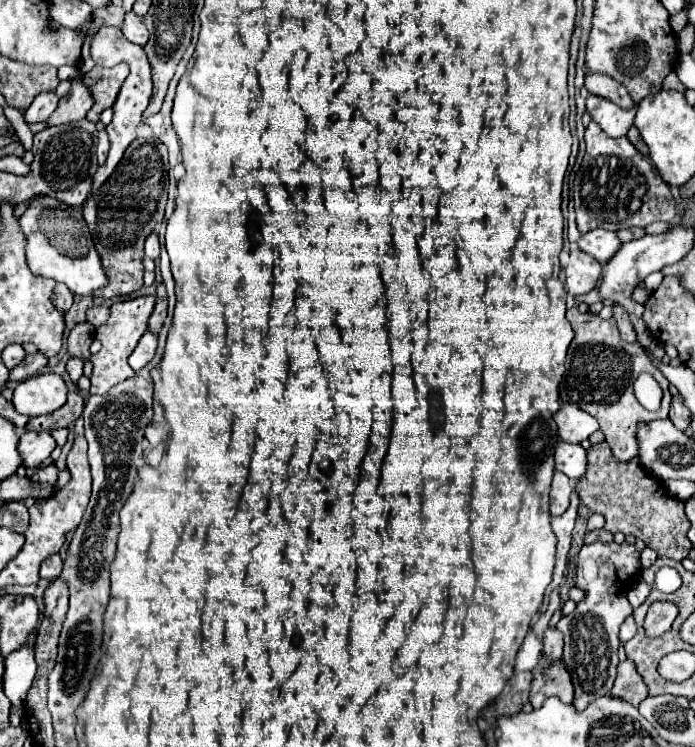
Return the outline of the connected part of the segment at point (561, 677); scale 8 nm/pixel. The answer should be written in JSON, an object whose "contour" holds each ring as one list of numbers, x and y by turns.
{"contour":[[542,655,538,665,532,669,530,703,538,709,548,697,558,697,562,703,572,703,574,687,564,663,546,663,546,655]]}

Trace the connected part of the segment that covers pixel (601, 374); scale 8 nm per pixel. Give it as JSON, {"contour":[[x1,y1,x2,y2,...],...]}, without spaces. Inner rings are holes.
{"contour":[[576,307,566,311,566,319,570,321,576,335,566,357,566,373,560,383,560,403,576,401,576,405,582,411,594,415,600,423,602,433,606,435,606,441,614,457,620,461,630,461,638,457,638,439,636,439,638,423,648,423,654,419,668,417,670,399,672,399,668,391,668,379,650,363,648,355,638,343,628,343,620,337,614,319,600,319,600,315,590,311,580,313],[642,371,648,371,652,377,656,377,656,381,664,391,662,409,656,413,646,411,634,397,632,383]]}

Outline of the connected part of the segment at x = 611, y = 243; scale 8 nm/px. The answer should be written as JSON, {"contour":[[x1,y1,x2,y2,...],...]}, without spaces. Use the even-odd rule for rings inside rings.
{"contour":[[594,229,586,235,582,235,576,243,584,253,592,255,598,263,608,263,614,253,618,251,618,247,622,245,618,235,614,231,606,231,606,229]]}

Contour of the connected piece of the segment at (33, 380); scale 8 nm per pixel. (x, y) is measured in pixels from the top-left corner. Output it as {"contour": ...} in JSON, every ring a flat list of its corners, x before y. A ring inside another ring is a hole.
{"contour":[[56,373,34,375,14,389,14,407,22,415,38,417,60,409,66,403,68,387]]}

